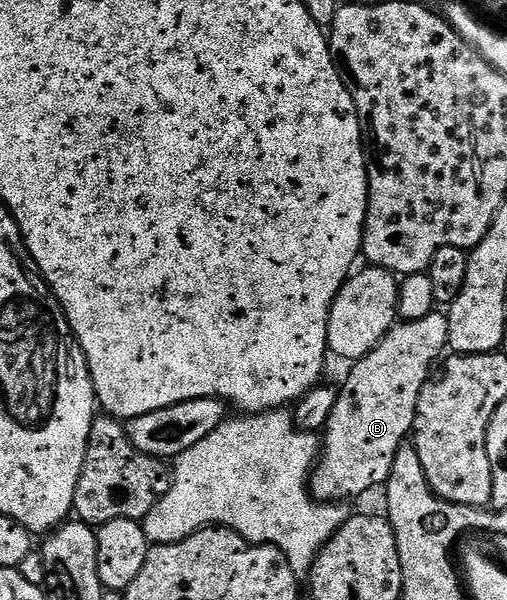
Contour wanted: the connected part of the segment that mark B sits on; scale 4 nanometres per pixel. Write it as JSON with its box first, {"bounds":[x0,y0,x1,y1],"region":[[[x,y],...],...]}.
{"bounds":[309,310,449,502],"region":[[[436,310],[430,312],[425,318],[420,320],[405,320],[396,323],[391,332],[381,341],[371,353],[365,354],[361,359],[354,361],[350,365],[351,373],[347,376],[347,381],[344,382],[343,388],[338,389],[339,398],[333,406],[333,414],[329,414],[329,422],[325,429],[325,437],[321,442],[321,455],[316,463],[314,470],[311,472],[311,483],[309,485],[312,496],[316,500],[324,502],[347,502],[350,496],[363,496],[366,492],[371,492],[374,488],[382,489],[386,485],[389,478],[389,470],[393,470],[393,458],[397,458],[397,450],[403,443],[412,435],[415,427],[415,415],[417,414],[417,406],[419,405],[419,395],[421,390],[432,379],[431,363],[438,358],[444,351],[448,351],[449,345],[447,335],[449,334],[449,322],[446,315],[442,311]]]}

